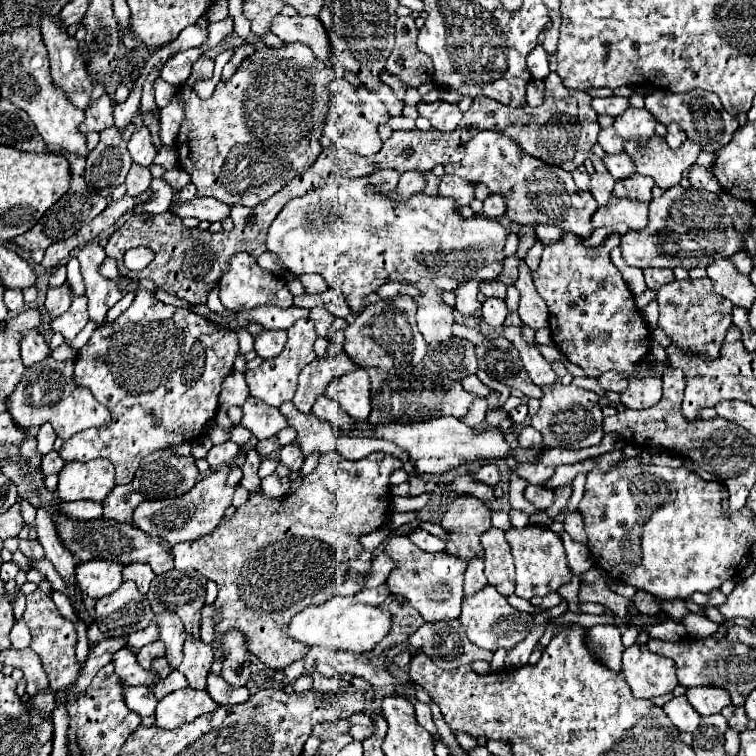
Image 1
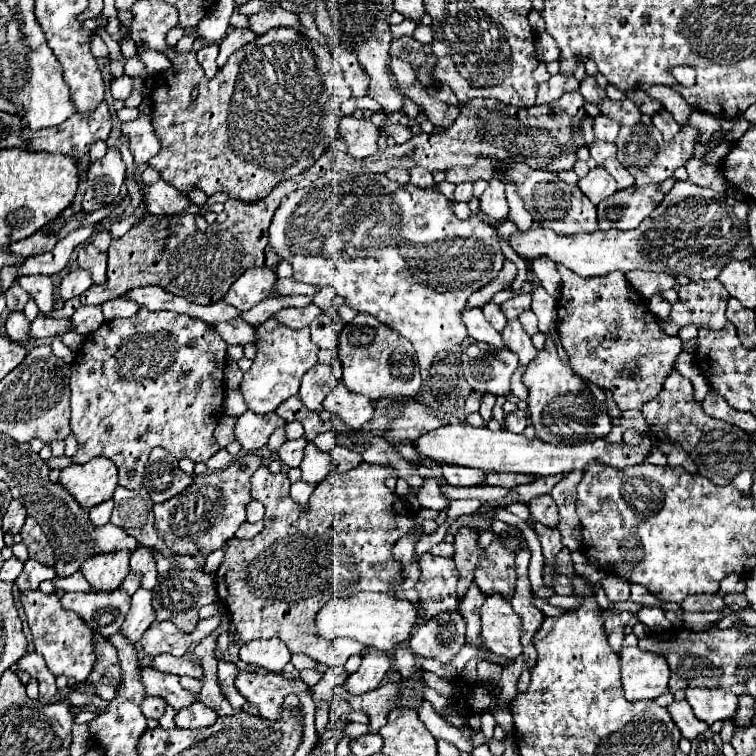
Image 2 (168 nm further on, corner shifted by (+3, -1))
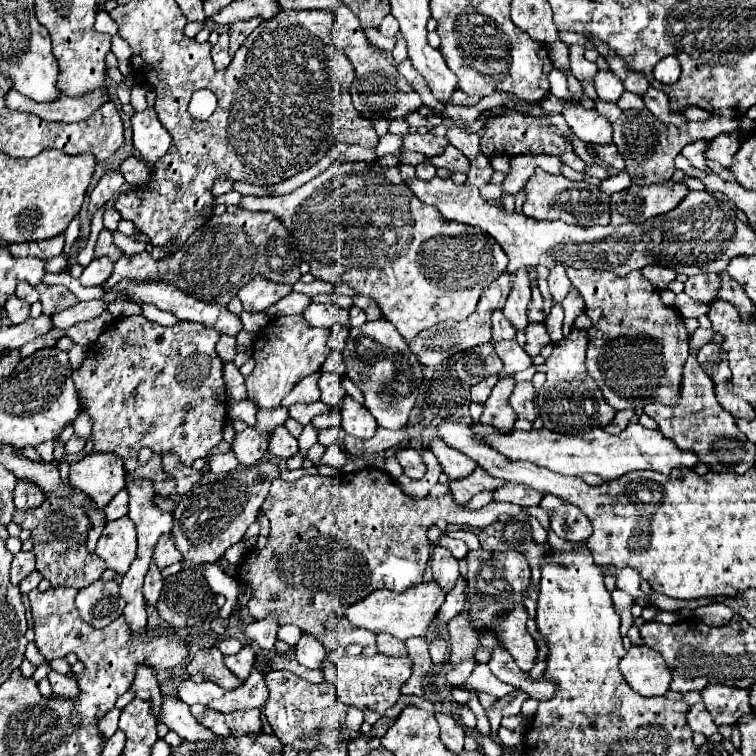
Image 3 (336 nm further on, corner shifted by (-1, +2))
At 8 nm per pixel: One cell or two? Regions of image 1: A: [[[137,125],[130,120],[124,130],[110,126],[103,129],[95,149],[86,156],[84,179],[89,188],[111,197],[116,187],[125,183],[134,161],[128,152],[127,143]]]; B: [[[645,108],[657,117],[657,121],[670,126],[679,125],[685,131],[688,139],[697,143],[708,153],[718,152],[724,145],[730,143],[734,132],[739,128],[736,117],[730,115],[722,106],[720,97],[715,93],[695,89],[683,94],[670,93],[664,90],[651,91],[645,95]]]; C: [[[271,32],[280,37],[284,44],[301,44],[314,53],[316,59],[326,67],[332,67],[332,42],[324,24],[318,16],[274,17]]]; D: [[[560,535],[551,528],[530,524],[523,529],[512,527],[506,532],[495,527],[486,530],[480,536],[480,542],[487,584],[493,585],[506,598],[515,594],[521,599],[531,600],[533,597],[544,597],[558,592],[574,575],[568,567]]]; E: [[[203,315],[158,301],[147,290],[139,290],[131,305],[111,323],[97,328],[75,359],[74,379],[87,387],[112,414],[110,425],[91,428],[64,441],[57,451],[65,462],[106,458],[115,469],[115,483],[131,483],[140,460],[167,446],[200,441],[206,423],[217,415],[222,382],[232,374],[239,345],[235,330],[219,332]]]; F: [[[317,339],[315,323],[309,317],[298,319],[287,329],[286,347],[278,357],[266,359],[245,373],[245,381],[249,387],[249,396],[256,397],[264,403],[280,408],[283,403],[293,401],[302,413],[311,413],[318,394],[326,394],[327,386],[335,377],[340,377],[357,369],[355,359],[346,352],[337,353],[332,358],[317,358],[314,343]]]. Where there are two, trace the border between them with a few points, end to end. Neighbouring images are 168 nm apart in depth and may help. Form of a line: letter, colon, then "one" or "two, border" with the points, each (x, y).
A: one
B: one
C: one
D: two, border (505, 532), (504, 538), (509, 545), (514, 562), (515, 593)
E: one
F: two, border (316, 358), (299, 372), (292, 399)

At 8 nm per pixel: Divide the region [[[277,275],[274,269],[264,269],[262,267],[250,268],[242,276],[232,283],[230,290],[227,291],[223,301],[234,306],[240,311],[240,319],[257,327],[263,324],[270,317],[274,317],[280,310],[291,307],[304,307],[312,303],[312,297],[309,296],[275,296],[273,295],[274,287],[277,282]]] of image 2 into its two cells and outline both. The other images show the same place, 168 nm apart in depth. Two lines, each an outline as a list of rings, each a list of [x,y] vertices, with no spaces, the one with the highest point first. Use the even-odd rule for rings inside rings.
[[[250,268],[232,283],[223,301],[239,311],[251,310],[262,300],[273,296],[277,280],[274,269]]]
[[[271,296],[262,300],[257,306],[248,311],[240,311],[240,319],[257,327],[263,324],[270,317],[274,317],[280,310],[291,307],[304,307],[312,303],[312,297],[309,296]]]

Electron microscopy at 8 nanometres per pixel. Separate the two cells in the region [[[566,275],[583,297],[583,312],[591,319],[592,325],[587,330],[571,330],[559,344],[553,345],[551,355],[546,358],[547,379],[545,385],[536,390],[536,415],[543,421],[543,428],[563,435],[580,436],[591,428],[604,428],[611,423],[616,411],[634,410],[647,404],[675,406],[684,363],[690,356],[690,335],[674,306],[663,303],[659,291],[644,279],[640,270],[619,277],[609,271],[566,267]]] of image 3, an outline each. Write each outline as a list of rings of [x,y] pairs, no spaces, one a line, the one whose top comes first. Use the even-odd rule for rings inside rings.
[[[566,267],[566,275],[570,279],[572,287],[575,287],[583,297],[585,304],[584,314],[588,319],[591,319],[592,325],[587,328],[588,335],[587,350],[586,350],[586,369],[589,372],[589,376],[593,378],[602,392],[605,402],[611,405],[616,411],[621,410],[634,410],[637,407],[647,406],[647,404],[662,404],[663,406],[675,406],[679,398],[680,383],[682,382],[684,363],[687,362],[688,356],[690,356],[689,341],[690,335],[685,330],[682,316],[679,316],[674,306],[667,306],[661,300],[659,291],[656,291],[655,287],[651,286],[651,283],[644,279],[640,270],[631,271],[626,277],[619,277],[609,271],[601,271],[598,269],[583,268],[574,269],[573,267]]]
[[[571,330],[559,344],[553,345],[551,355],[546,358],[547,379],[545,385],[536,390],[536,415],[543,421],[543,428],[580,436],[591,428],[604,428],[615,417],[616,409],[605,402],[598,383],[586,369],[587,342],[586,330]]]

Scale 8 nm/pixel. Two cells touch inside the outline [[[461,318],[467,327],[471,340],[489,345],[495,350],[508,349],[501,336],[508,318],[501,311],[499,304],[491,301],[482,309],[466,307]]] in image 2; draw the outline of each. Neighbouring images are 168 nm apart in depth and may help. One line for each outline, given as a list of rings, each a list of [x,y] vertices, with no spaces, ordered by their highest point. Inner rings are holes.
[[[491,301],[491,303],[482,308],[482,311],[487,322],[489,322],[497,332],[504,333],[504,327],[506,326],[508,318],[506,318],[504,312],[501,311],[500,305]]]
[[[466,307],[461,318],[467,327],[468,336],[471,340],[489,345],[495,350],[508,349],[501,333],[497,332],[485,319],[482,309]]]

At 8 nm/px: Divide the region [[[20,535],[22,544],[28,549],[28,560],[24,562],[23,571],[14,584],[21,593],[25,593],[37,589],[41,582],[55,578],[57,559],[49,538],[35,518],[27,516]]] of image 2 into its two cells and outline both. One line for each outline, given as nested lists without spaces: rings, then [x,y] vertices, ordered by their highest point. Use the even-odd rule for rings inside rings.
[[[30,515],[27,516],[23,527],[21,527],[20,535],[23,538],[22,544],[27,546],[28,559],[55,568],[57,563],[55,552],[49,543],[49,538],[47,538],[35,518]]]
[[[28,559],[24,562],[21,575],[16,578],[16,584],[21,593],[29,592],[37,589],[41,582],[45,580],[53,580],[55,578],[55,569],[50,566],[44,566],[41,562]]]

